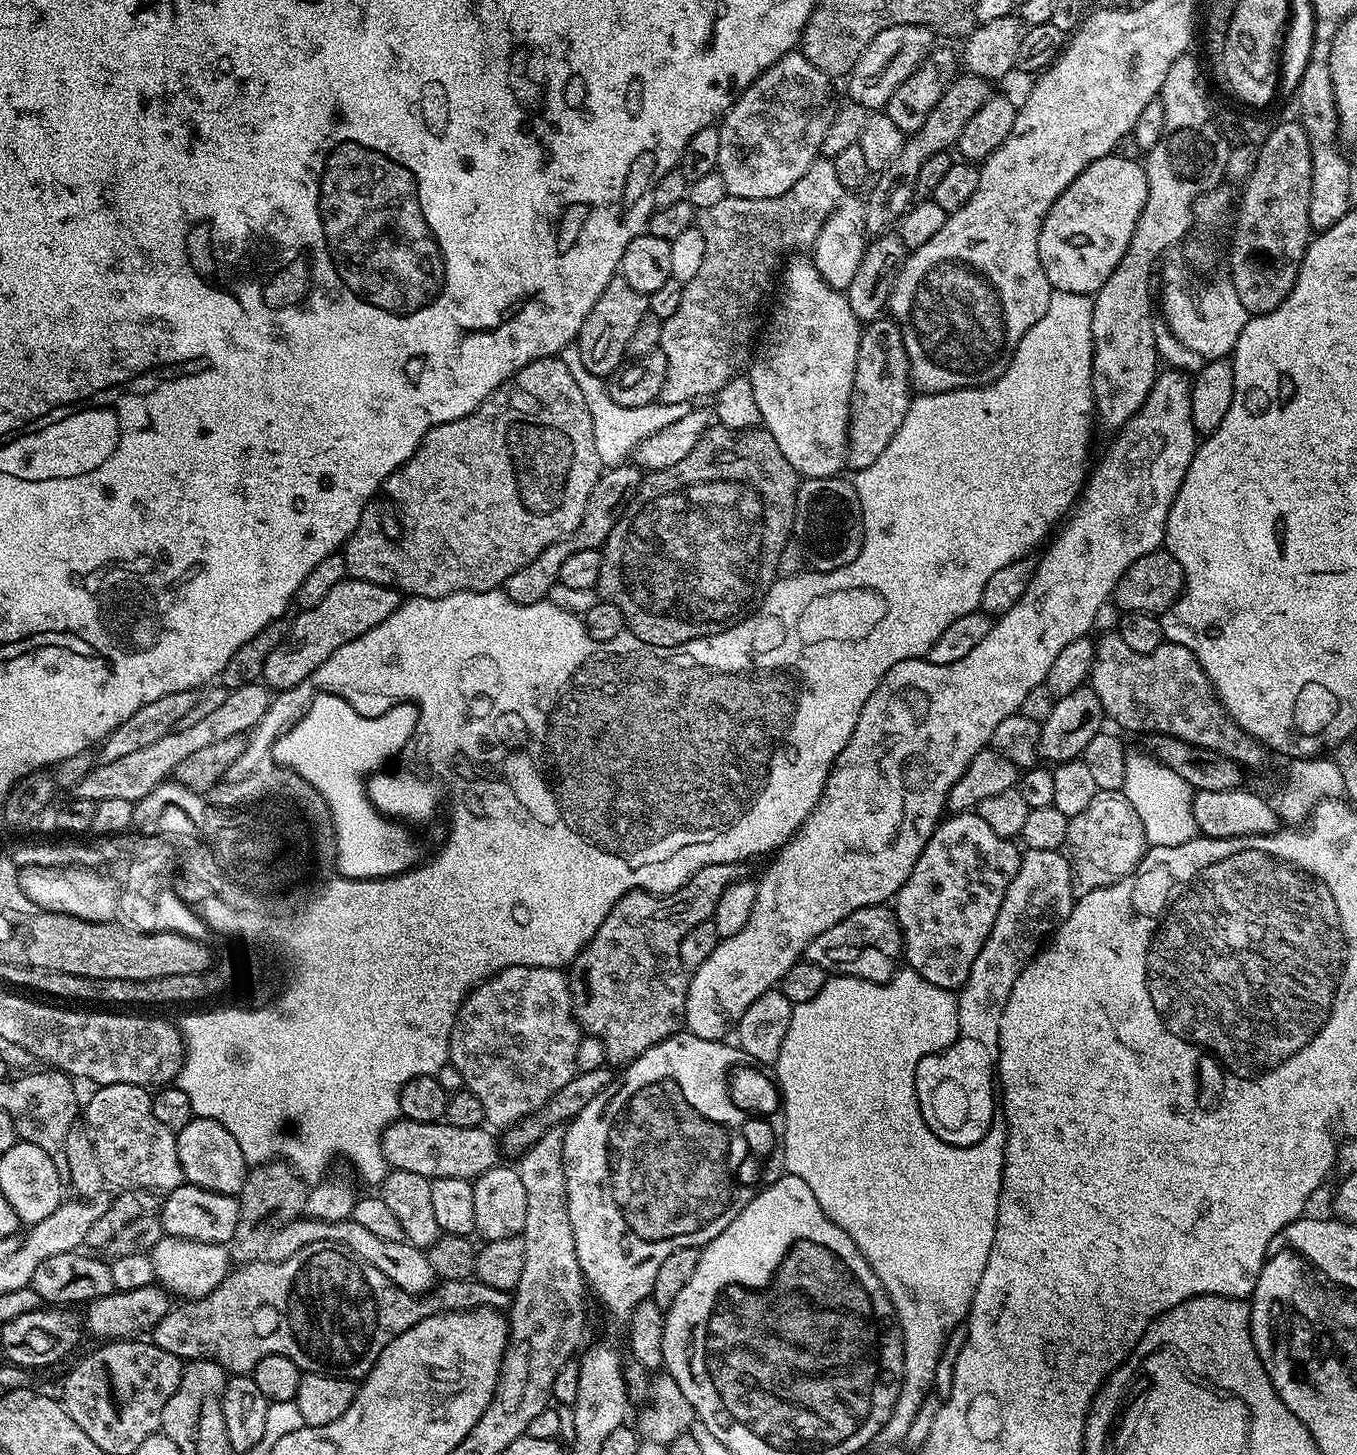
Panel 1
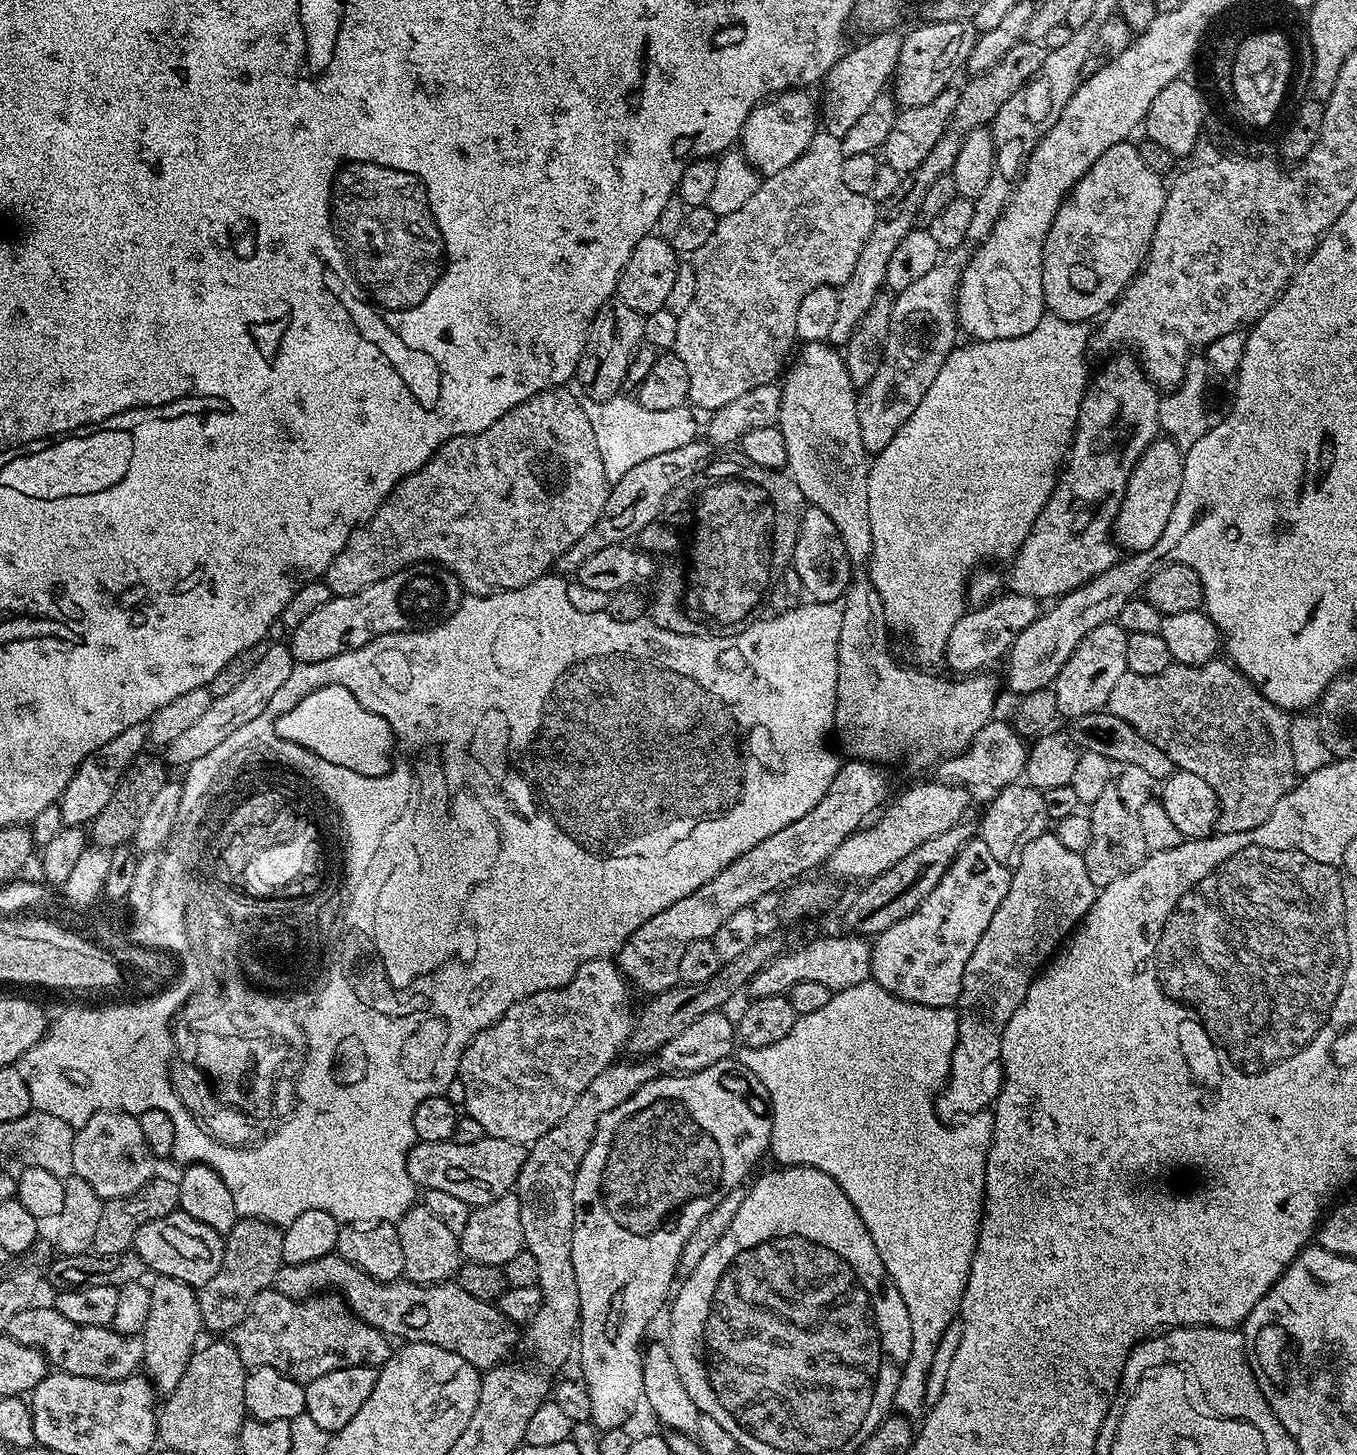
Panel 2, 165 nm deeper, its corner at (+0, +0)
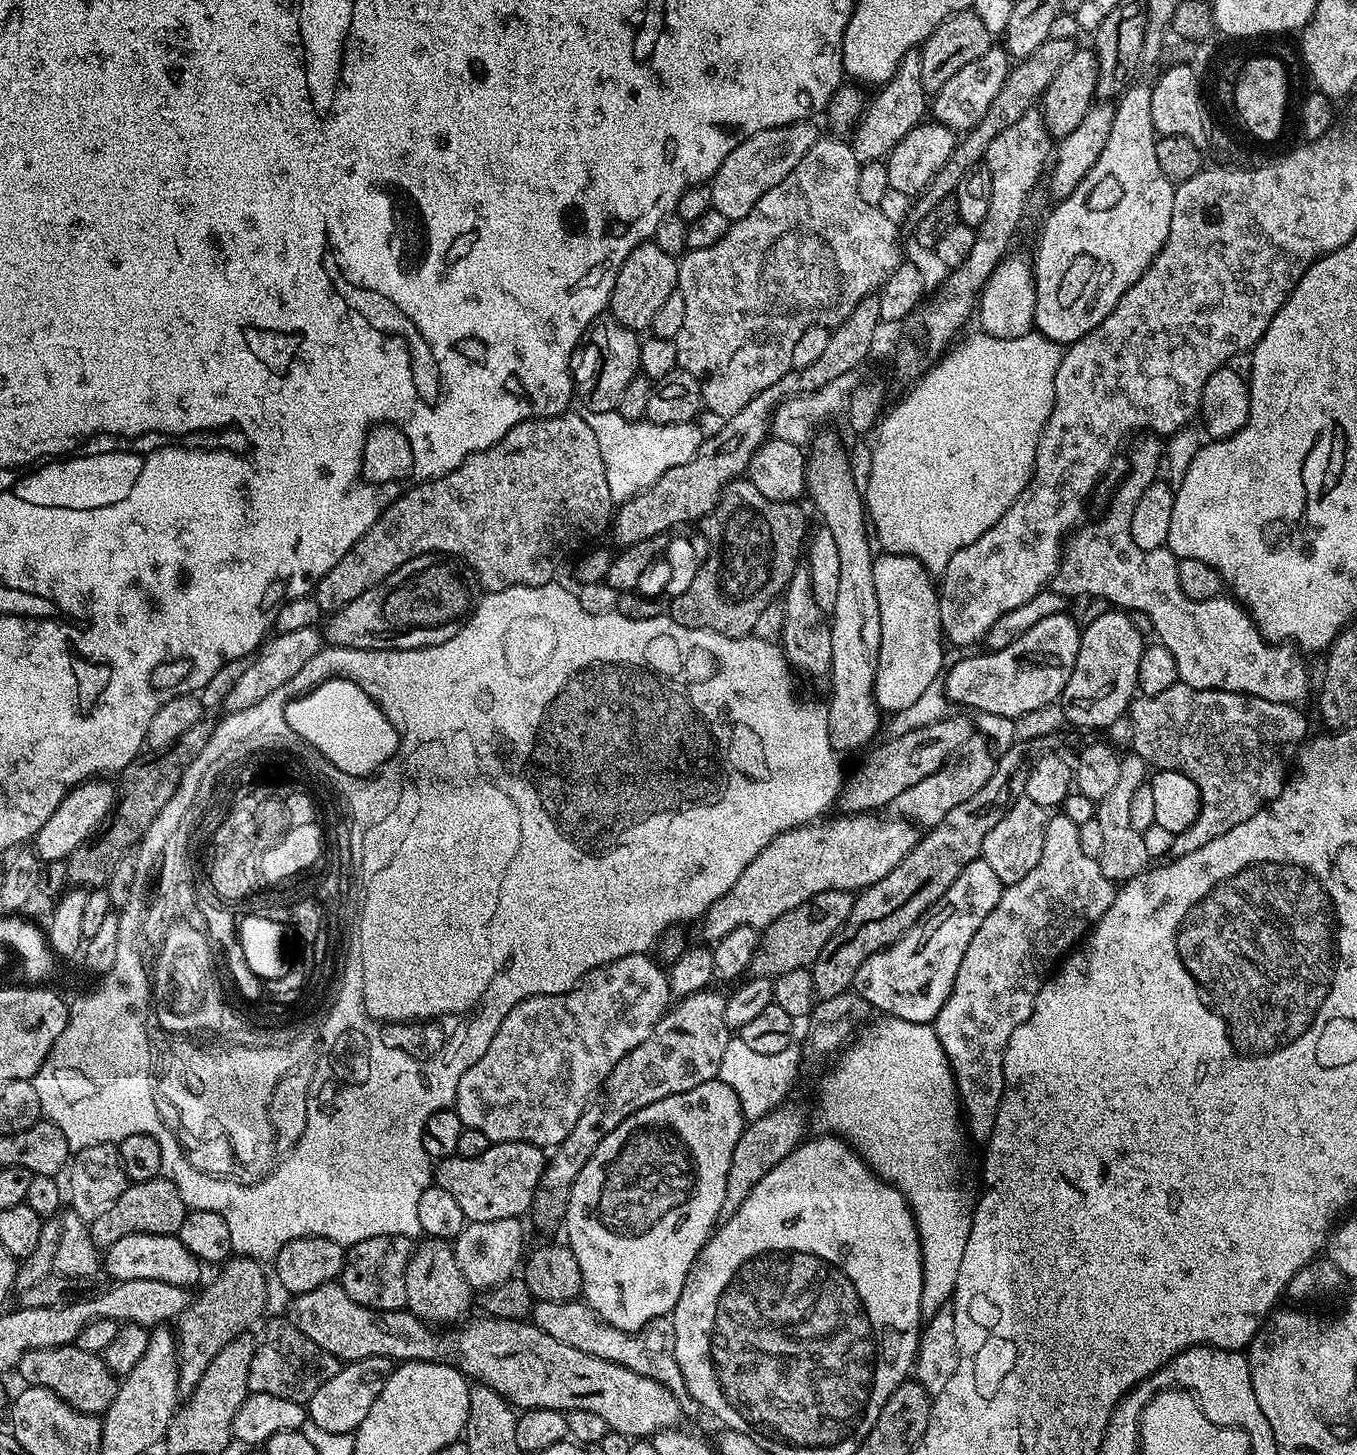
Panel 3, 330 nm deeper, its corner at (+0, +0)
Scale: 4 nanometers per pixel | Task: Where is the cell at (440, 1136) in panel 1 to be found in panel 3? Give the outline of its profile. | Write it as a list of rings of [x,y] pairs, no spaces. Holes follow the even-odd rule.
[[[489,1143],[486,1154],[478,1154],[478,1158],[455,1155],[439,1161],[434,1168],[434,1184],[456,1199],[465,1221],[494,1222],[498,1218],[520,1218],[532,1207],[545,1163],[545,1149],[537,1144]]]

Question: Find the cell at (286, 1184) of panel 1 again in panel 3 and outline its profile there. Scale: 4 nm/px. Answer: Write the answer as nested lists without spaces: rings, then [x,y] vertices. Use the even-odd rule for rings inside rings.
[[[249,1256],[229,1259],[219,1269],[221,1272],[217,1274],[216,1281],[197,1300],[195,1297],[175,1321],[181,1397],[186,1398],[193,1392],[202,1374],[206,1374],[206,1366],[214,1362],[218,1350],[222,1350],[222,1346],[230,1346],[234,1338],[245,1335],[248,1327],[263,1314],[268,1304],[268,1276],[264,1268],[261,1261],[251,1260]]]

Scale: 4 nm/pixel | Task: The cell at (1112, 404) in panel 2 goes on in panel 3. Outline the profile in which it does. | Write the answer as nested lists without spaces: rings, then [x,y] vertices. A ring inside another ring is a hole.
[[[1140,434],[1131,441],[1131,448],[1128,477],[1117,486],[1108,504],[1108,513],[1101,520],[1085,523],[1071,533],[1052,579],[1051,591],[1065,598],[1101,596],[1117,609],[1141,612],[1152,623],[1155,639],[1174,654],[1181,684],[1198,690],[1261,696],[1266,702],[1303,705],[1308,696],[1308,668],[1304,665],[1305,657],[1291,643],[1265,640],[1247,608],[1227,595],[1221,594],[1206,602],[1186,598],[1182,586],[1178,586],[1178,558],[1174,553],[1166,546],[1142,550],[1134,542],[1130,522],[1138,498],[1146,494],[1151,484],[1157,483],[1159,476],[1156,475],[1162,472],[1165,459],[1165,445],[1155,434]]]

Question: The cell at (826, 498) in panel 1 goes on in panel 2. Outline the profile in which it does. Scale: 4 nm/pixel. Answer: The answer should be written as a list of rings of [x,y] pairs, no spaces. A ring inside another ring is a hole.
[[[811,506],[805,507],[790,567],[796,571],[798,578],[802,578],[804,594],[809,601],[835,604],[847,593],[854,568],[848,562],[844,543],[838,534],[838,526],[830,522],[830,514]]]

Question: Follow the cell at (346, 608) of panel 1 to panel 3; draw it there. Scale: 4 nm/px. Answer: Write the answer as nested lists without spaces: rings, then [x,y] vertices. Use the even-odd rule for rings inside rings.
[[[427,552],[425,556],[406,562],[394,574],[378,582],[366,594],[354,598],[346,606],[331,613],[323,625],[322,632],[329,645],[337,644],[343,648],[429,648],[438,646],[458,634],[464,623],[471,618],[472,611],[482,595],[480,580],[467,564],[455,556],[445,556]]]

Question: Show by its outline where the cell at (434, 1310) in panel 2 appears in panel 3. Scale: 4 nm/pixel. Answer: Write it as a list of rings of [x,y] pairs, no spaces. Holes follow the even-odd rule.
[[[338,1282],[326,1283],[312,1290],[306,1290],[305,1293],[298,1293],[293,1295],[290,1301],[292,1301],[292,1313],[290,1313],[292,1324],[298,1326],[298,1330],[302,1330],[306,1338],[310,1338],[310,1342],[314,1342],[322,1351],[334,1354],[342,1362],[385,1356],[387,1360],[393,1362],[434,1360],[451,1364],[473,1381],[493,1388],[498,1395],[503,1396],[517,1409],[545,1408],[565,1414],[570,1410],[590,1410],[606,1418],[611,1431],[621,1432],[629,1438],[651,1438],[656,1432],[675,1429],[679,1425],[676,1423],[681,1423],[682,1420],[678,1402],[674,1402],[674,1394],[670,1394],[666,1386],[642,1374],[634,1374],[634,1370],[626,1370],[614,1362],[582,1354],[582,1350],[574,1350],[574,1346],[565,1346],[564,1343],[558,1342],[558,1338],[538,1330],[538,1326],[531,1322],[497,1320],[495,1316],[480,1314],[477,1320],[469,1319],[451,1330],[437,1330],[407,1310],[374,1312],[371,1308],[354,1302],[354,1298],[350,1298],[350,1294],[346,1294],[346,1290]]]

